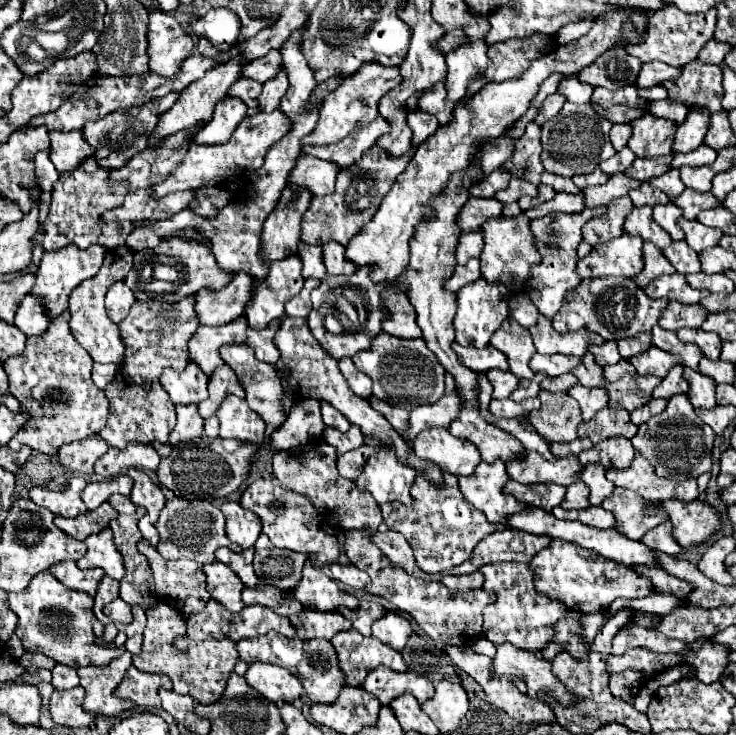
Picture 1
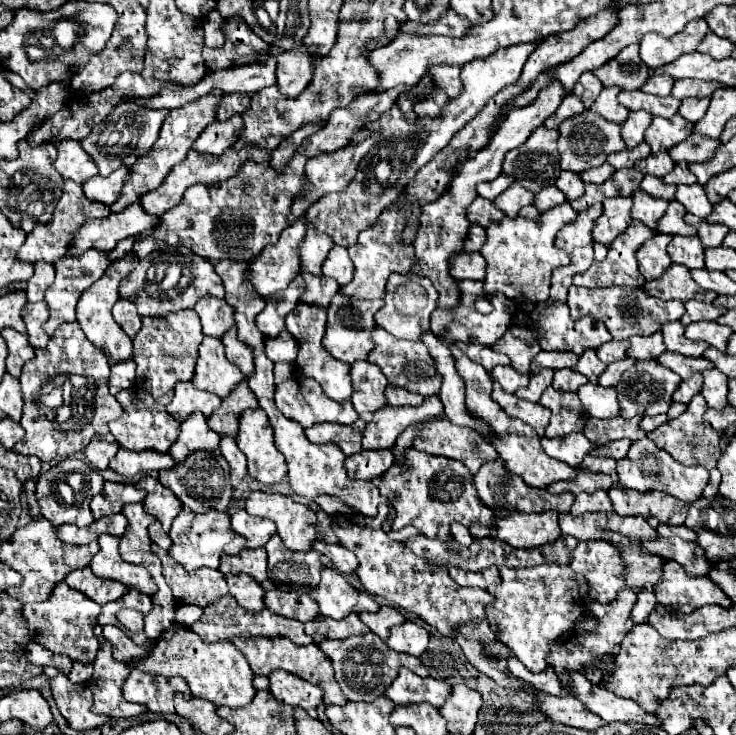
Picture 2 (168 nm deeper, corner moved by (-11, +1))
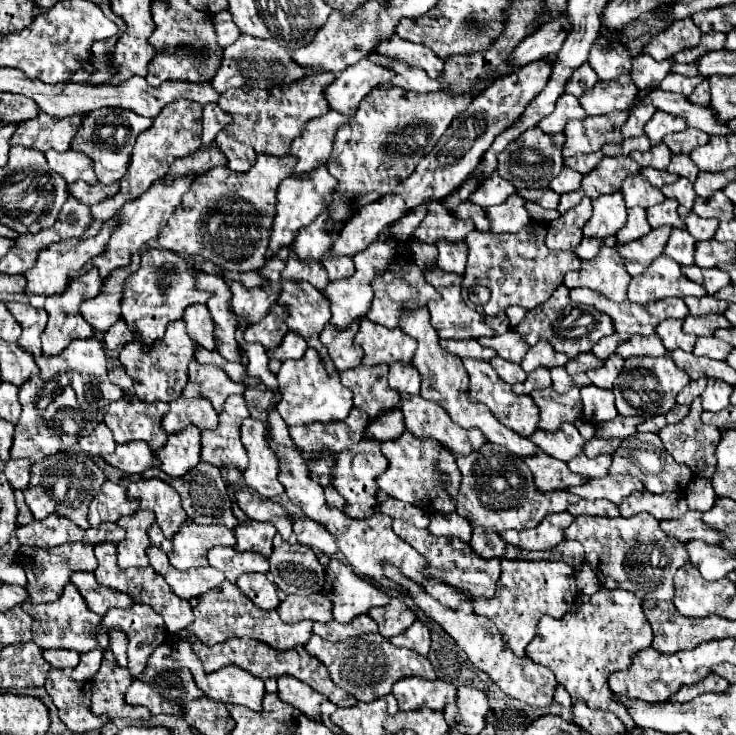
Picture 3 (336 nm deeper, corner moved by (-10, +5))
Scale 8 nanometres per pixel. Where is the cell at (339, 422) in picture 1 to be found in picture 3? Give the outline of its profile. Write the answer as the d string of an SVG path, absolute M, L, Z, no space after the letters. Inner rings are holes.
M308 349L298 361L284 361L278 375L278 389L282 401L278 403L278 413L286 425L306 425L314 421L342 421L352 409L352 393L340 383L338 373L328 373L320 355Z

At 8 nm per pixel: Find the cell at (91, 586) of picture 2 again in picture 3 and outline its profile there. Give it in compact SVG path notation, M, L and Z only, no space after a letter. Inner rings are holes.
M74 573L72 583L78 587L78 591L82 593L86 605L98 613L100 617L106 615L108 609L118 607L118 609L128 609L132 605L130 597L126 597L124 593L118 593L114 589L106 589L104 585L98 585L98 581L94 579L92 573Z

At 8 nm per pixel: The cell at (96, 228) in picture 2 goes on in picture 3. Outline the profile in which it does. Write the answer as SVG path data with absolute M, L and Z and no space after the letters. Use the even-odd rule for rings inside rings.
M114 219L106 221L106 225L100 229L100 233L96 237L90 237L86 241L78 241L78 239L70 239L70 241L58 241L48 245L40 255L38 261L32 269L28 269L24 273L26 277L26 293L28 295L56 295L56 293L64 293L66 289L66 277L70 271L74 269L82 269L86 263L90 263L98 253L102 253L102 247L106 247L106 237L110 237L110 229L114 229Z

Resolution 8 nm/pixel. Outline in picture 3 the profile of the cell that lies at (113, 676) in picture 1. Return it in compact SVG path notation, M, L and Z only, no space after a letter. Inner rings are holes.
M106 651L102 667L92 679L92 713L108 715L110 719L150 719L150 711L146 707L126 705L124 693L130 683L130 671L118 667L112 651Z

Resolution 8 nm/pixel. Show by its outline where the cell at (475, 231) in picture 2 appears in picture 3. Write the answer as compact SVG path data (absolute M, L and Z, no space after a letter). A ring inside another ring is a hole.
M440 201L428 203L428 215L424 221L416 227L414 239L424 243L434 243L436 237L446 237L450 241L464 241L466 233L474 229L472 221L456 219Z

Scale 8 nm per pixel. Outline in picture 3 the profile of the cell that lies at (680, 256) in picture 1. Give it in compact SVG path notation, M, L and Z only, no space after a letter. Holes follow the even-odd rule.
M672 229L672 235L664 247L664 255L672 257L680 265L694 265L694 237L686 229Z

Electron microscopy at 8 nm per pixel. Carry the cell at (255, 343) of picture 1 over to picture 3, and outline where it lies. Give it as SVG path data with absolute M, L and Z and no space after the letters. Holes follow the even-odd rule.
M288 331L282 345L278 349L270 349L268 357L270 359L278 359L278 361L286 361L286 359L300 359L306 351L306 341L302 341L302 337L296 331Z

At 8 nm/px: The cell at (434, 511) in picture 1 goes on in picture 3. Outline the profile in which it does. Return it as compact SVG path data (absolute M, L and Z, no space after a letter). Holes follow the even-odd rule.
M404 431L394 441L384 441L382 453L388 459L388 469L378 477L378 487L400 501L430 501L430 513L454 511L456 497L460 491L460 473L456 467L456 459L452 453L446 453L438 441L430 437L416 437L410 431Z

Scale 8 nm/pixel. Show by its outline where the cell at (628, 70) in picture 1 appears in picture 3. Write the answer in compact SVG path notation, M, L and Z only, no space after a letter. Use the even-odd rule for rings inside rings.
M596 37L590 57L590 67L602 81L610 81L622 73L630 73L632 55L626 51L624 45L610 41L610 37Z

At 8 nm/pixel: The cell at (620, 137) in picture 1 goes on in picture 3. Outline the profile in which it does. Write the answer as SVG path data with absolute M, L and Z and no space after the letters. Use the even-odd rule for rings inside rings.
M636 105L628 117L628 121L622 125L622 135L628 137L638 137L644 133L646 121L656 113L654 105Z

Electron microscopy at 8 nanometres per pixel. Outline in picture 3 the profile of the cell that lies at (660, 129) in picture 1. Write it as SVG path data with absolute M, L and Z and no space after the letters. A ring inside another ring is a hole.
M656 111L654 117L646 123L644 131L646 131L650 143L658 145L658 143L662 143L664 135L676 133L676 131L682 131L682 129L686 129L686 121L682 121L682 117L674 117L670 113Z

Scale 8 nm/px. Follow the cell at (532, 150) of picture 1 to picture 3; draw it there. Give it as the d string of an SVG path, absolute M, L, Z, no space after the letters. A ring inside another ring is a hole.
M532 127L526 129L516 141L512 141L500 155L498 155L498 175L510 181L518 191L520 189L546 189L550 179L554 179L562 171L562 145L564 135L546 135L542 129Z

